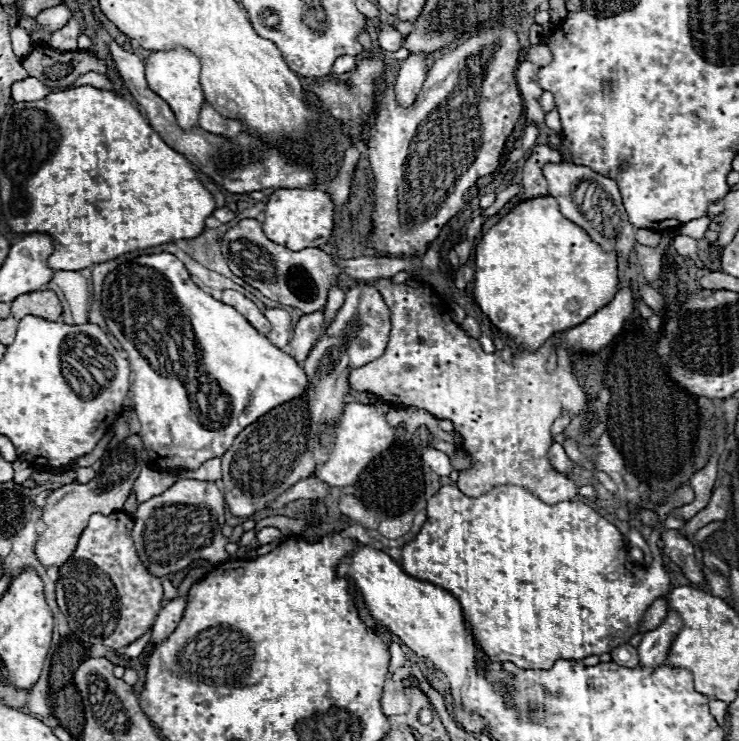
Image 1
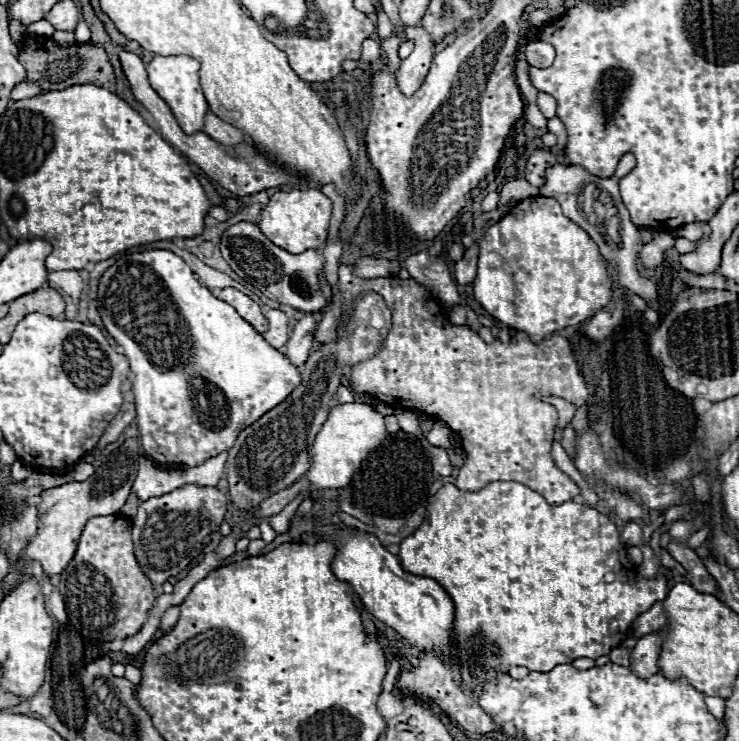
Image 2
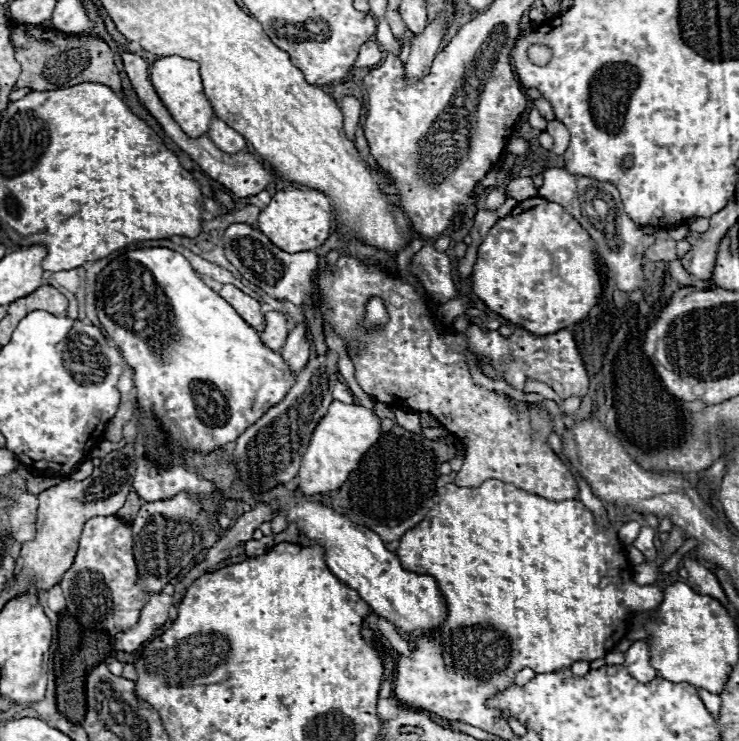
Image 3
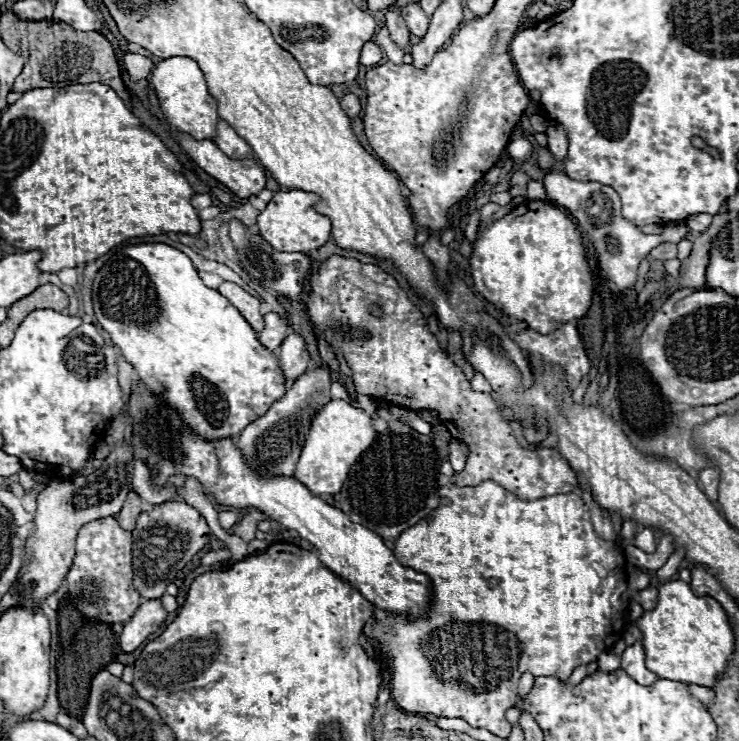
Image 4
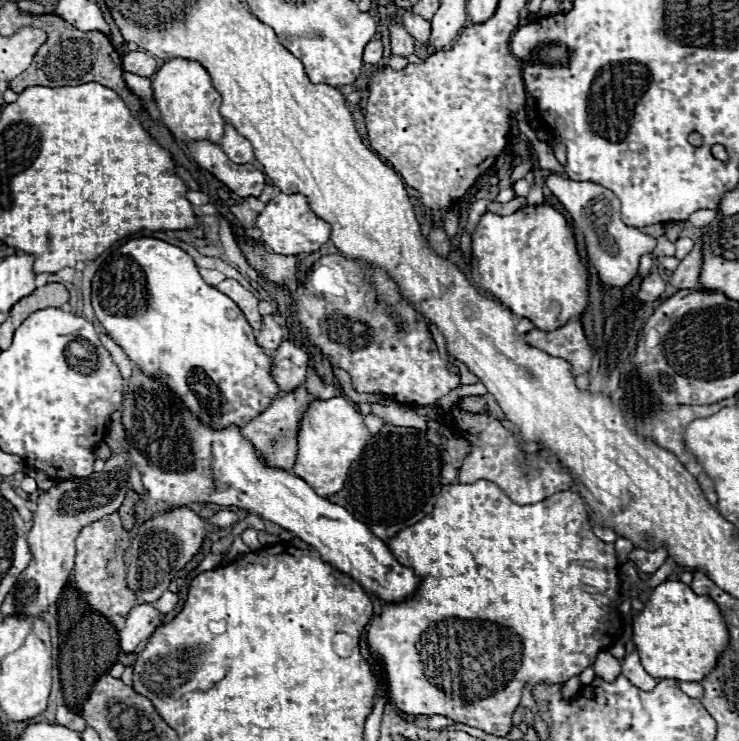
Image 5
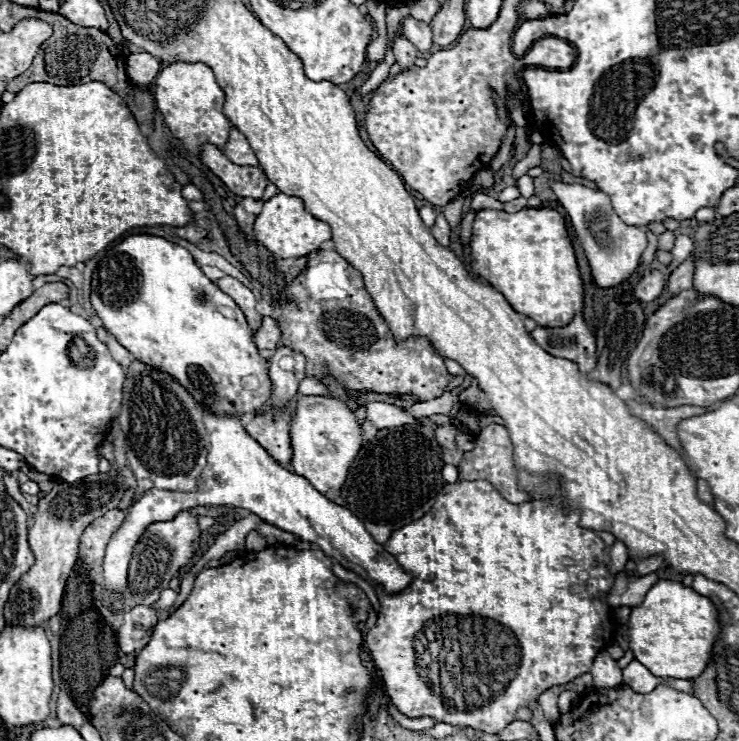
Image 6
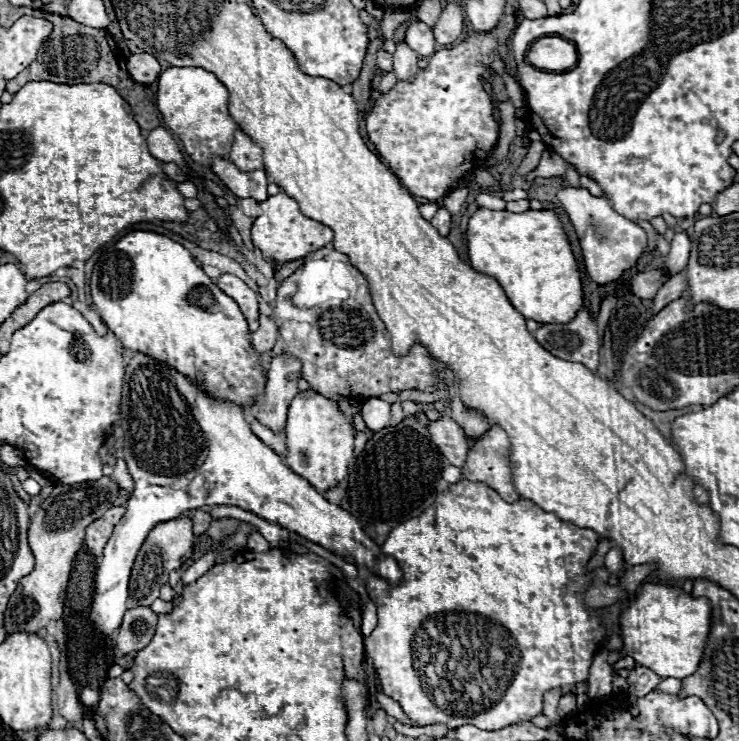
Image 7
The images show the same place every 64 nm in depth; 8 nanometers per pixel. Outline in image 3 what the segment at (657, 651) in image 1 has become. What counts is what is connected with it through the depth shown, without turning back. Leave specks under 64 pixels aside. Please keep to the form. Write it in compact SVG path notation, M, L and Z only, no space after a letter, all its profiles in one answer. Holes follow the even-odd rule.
M638 640L626 650L624 666L640 682L650 682L650 680L656 678L656 670L650 664L650 644L648 644L648 640Z

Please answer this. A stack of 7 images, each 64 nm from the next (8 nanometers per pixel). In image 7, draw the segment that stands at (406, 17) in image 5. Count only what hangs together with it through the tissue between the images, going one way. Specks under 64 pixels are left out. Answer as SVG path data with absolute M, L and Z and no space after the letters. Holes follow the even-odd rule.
M410 22L406 28L406 44L420 56L428 58L434 54L434 34L432 28L422 22Z

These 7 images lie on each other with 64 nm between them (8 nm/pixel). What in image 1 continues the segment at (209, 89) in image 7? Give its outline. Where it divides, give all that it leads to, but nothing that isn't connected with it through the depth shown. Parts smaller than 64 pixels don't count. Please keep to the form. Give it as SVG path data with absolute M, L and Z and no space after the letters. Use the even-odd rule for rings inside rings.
M176 46L174 50L152 52L146 60L146 80L154 94L158 94L174 112L178 124L182 128L190 128L198 124L200 108L204 104L204 94L200 88L200 60L186 48Z

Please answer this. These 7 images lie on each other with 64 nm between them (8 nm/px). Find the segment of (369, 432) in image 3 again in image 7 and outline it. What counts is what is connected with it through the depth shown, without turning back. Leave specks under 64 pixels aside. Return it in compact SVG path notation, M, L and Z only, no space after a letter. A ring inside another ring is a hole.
M298 392L290 404L286 424L286 464L300 476L304 476L316 490L328 490L338 486L346 474L348 464L354 458L354 424L340 412L338 402L324 398L318 392Z

